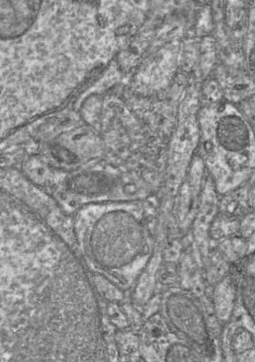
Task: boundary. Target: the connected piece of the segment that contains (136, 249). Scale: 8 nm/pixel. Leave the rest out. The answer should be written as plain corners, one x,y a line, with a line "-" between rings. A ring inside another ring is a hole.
142,202
91,203
81,207
73,218
79,261
86,271
103,275
121,290
129,292
154,251
155,240
149,231

